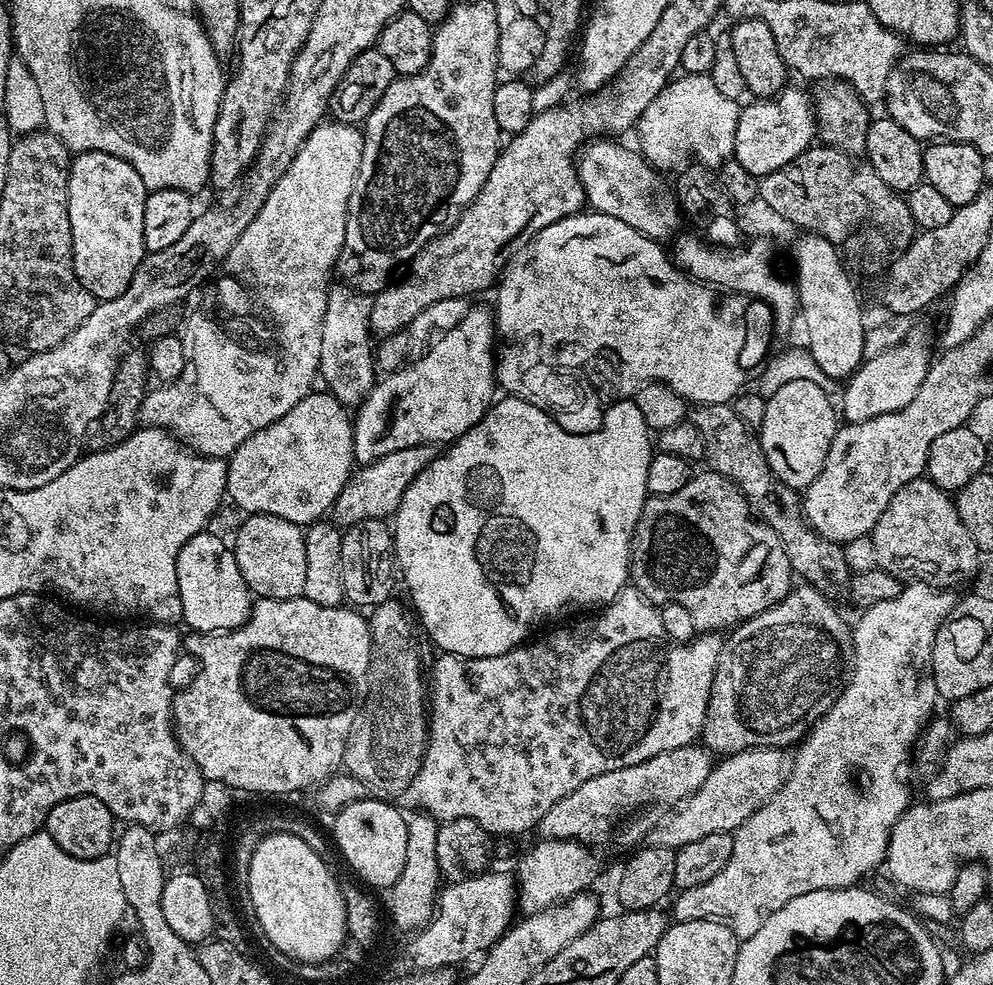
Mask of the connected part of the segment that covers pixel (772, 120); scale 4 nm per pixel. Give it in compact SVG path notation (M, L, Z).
M786 86L776 96L753 99L753 104L745 103L740 109L732 154L750 174L765 176L786 166L786 162L794 162L817 139L816 113L809 93L807 96L802 89L792 87Z

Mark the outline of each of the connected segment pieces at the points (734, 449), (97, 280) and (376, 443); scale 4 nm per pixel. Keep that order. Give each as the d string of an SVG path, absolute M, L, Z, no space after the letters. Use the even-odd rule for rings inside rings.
M726 403L695 405L690 412L690 423L698 426L702 434L707 467L735 484L748 499L753 512L771 526L774 534L778 534L786 550L786 558L790 558L793 573L824 596L832 598L835 592L843 593L850 579L844 548L832 540L822 538L808 524L804 517L801 493L783 484L776 478L774 470L770 470L770 462L766 462L759 435L753 429L752 432L748 429L751 428L749 421L740 418L733 405Z
M82 152L71 157L68 166L68 209L74 274L78 274L78 282L82 282L82 286L86 286L97 301L118 298L118 294L130 286L130 278L134 278L134 270L138 270L146 254L142 242L142 213L146 211L149 191L138 170L114 154Z
M471 307L458 326L436 342L426 355L413 359L395 372L381 377L370 394L357 407L353 423L353 450L360 464L369 464L409 446L449 444L472 428L495 401L496 377L494 349L497 329L495 313L488 307Z

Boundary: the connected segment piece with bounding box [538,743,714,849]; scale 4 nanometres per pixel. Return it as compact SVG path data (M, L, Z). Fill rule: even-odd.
M694 743L654 754L654 758L646 758L646 762L638 762L622 770L598 774L598 778L582 782L574 794L566 794L562 802L554 802L554 806L546 810L538 825L539 835L550 840L578 840L597 849L631 849L696 793L698 786L702 786L712 773L713 765L713 753Z

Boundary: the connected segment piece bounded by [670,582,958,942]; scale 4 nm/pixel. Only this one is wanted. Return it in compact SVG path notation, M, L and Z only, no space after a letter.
M908 582L901 587L898 598L878 602L859 613L860 621L852 628L852 667L842 694L800 741L783 786L736 829L730 862L710 882L685 888L680 897L671 901L673 921L718 922L743 942L762 927L774 910L782 910L790 898L810 894L810 890L851 888L885 863L890 834L910 807L908 779L912 776L914 749L938 705L932 673L934 638L957 599L955 591Z

